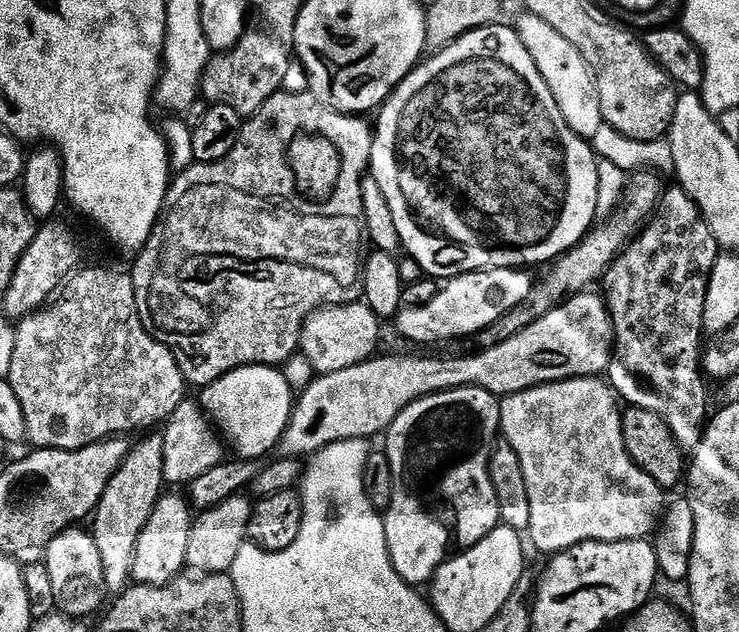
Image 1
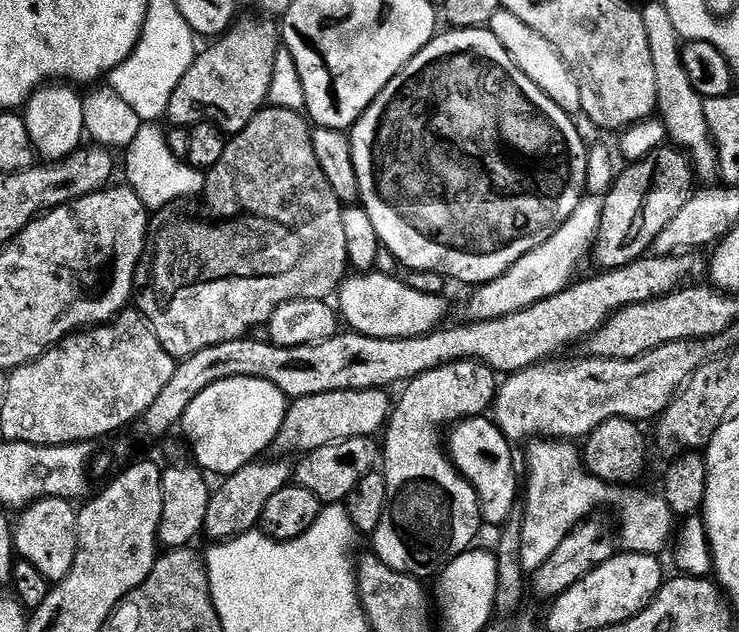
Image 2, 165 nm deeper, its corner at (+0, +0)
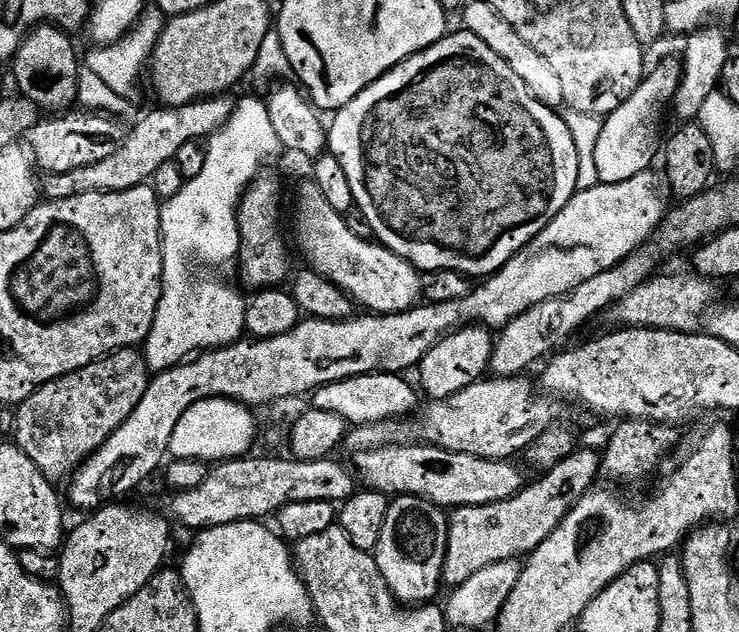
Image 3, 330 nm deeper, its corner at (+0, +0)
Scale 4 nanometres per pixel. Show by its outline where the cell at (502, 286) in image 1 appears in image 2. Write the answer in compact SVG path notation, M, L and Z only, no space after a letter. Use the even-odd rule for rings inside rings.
M373 270L363 274L352 274L344 280L338 291L338 316L348 323L347 327L354 332L360 332L370 338L379 340L411 340L414 336L427 336L433 330L439 329L448 312L448 304L443 295L431 296L409 288L403 279L395 280L381 270Z

